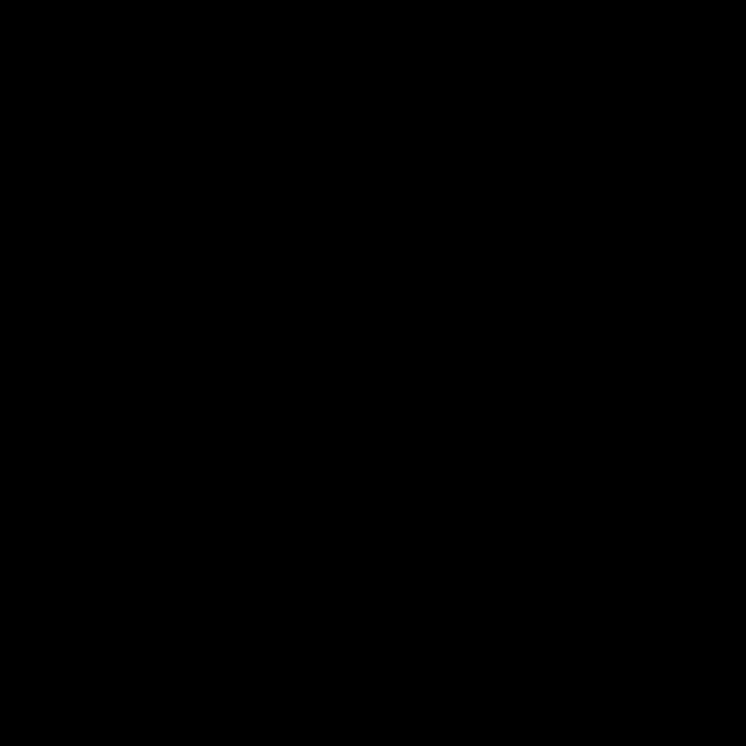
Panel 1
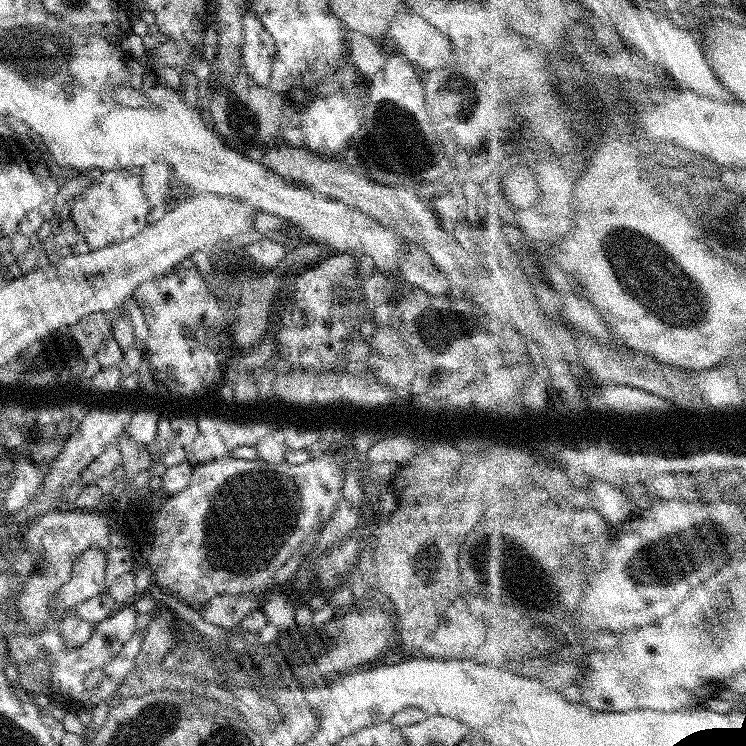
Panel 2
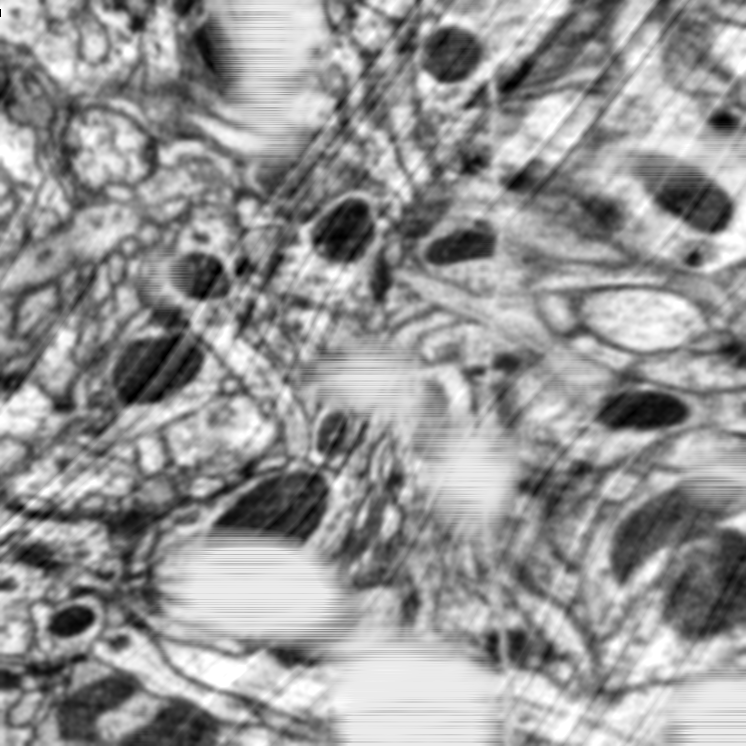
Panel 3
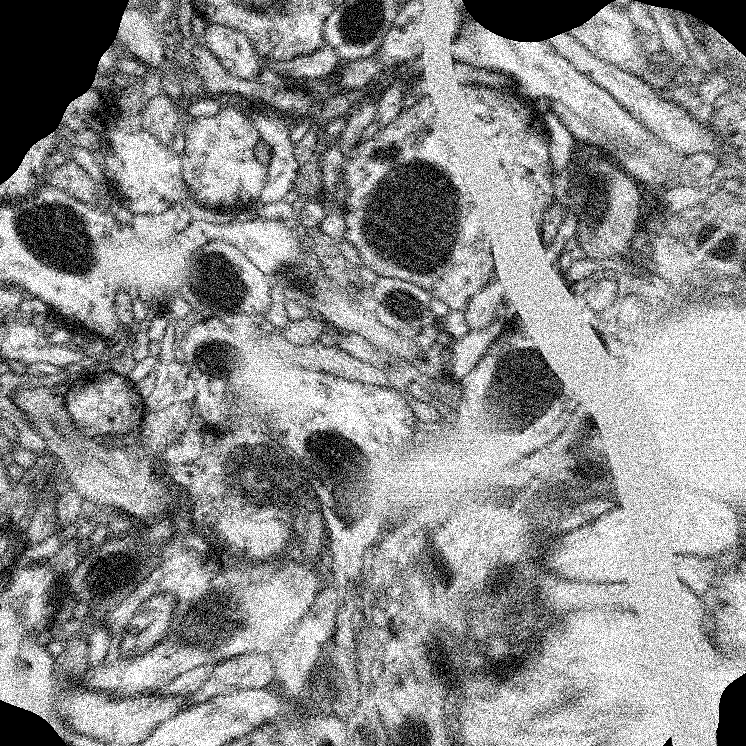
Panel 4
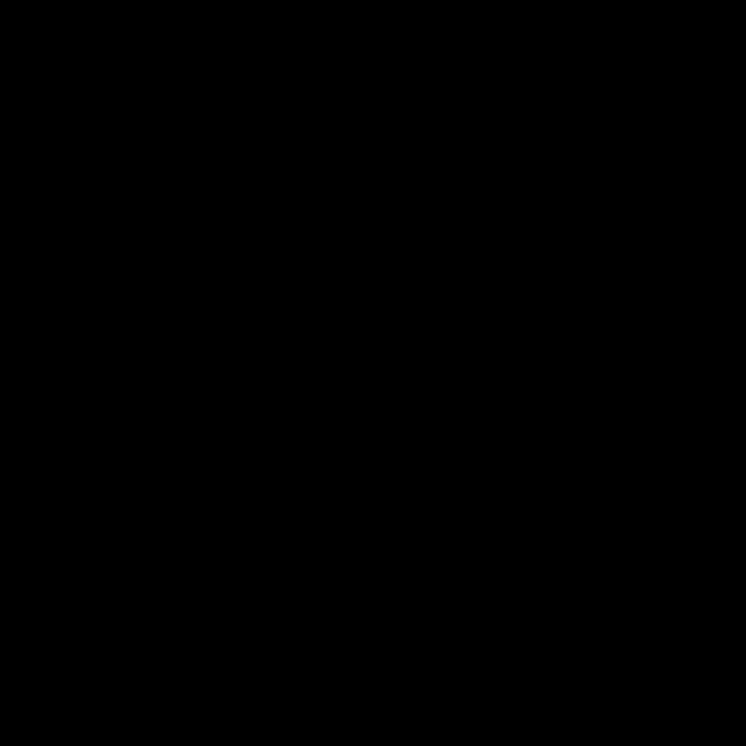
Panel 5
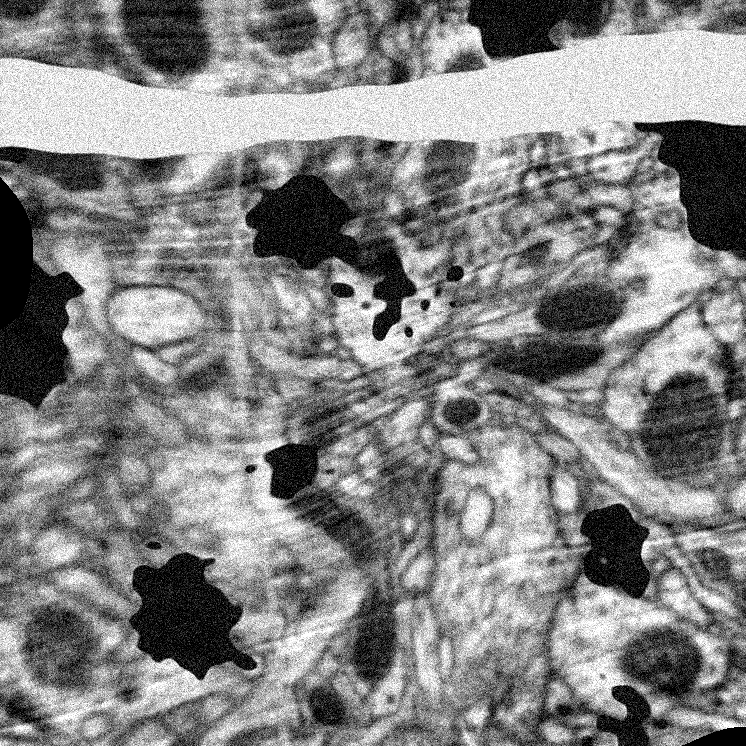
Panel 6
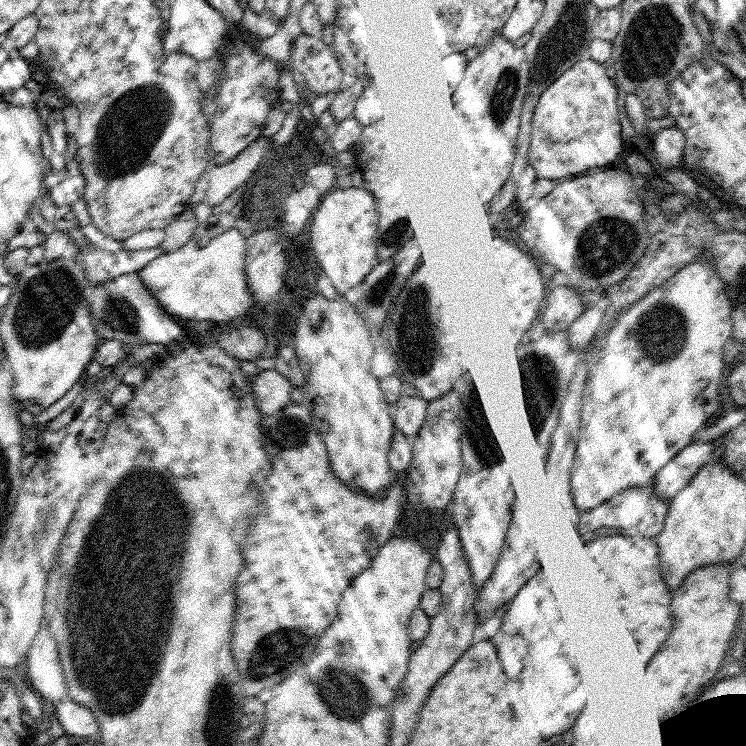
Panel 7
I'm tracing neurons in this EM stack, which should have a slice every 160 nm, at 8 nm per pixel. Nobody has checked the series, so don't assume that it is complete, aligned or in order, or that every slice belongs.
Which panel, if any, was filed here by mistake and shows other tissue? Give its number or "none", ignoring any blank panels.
7

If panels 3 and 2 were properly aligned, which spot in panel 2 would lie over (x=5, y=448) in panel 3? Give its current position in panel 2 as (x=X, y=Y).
(x=8, y=429)

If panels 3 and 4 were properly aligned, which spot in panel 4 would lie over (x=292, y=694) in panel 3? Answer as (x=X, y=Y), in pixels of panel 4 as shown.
(x=621, y=115)

